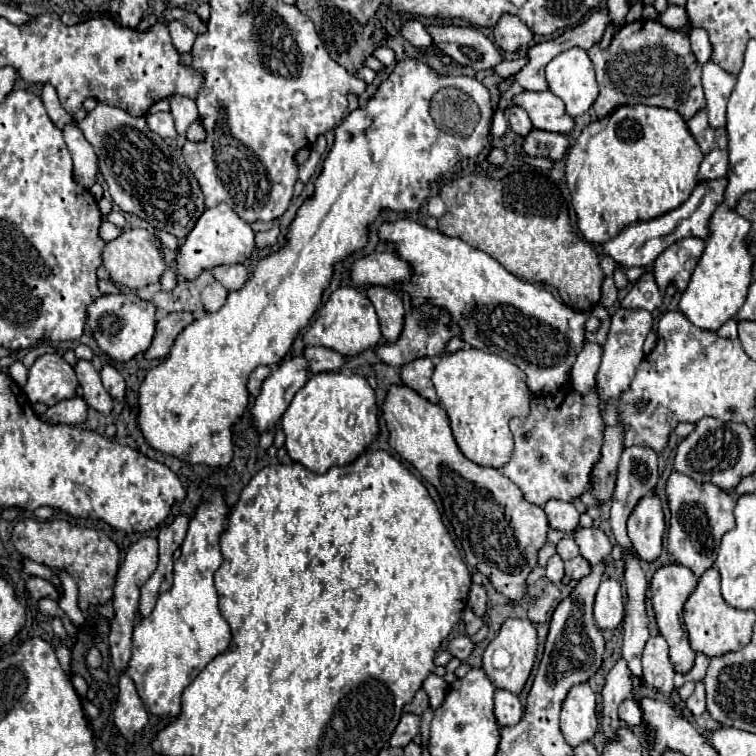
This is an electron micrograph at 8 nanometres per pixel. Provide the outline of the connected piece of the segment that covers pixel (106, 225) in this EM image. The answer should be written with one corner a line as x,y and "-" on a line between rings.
105,220
105,222
101,224
101,228
99,228
99,234
101,234
101,238
103,238
105,242
111,242
113,238
117,238
117,236
121,234
121,230
119,230
115,224
111,224
109,220

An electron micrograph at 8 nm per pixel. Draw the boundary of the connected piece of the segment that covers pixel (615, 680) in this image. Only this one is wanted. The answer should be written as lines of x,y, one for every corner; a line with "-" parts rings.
623,658
617,660
617,664
609,670
609,674
605,676
605,686
603,686
603,732
605,736
611,740
615,738
613,730
617,730
617,726
621,726
621,720
617,716
617,706
627,700
633,698
633,674
627,666
627,662

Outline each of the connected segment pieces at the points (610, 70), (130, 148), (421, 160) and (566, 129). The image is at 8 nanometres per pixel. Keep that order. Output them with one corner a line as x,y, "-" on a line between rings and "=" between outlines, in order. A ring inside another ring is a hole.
637,20
633,24
625,24
611,40
609,48
599,48
595,44
587,50
587,56
591,58
599,82
599,96
593,102
593,108
599,118
609,116
615,108
625,104
649,104
649,106
661,106
677,110
685,120
689,120
697,110
705,108
705,96
701,88
701,64
691,52
689,36
671,28
665,28
659,20
=
97,104
97,108
79,122
79,128
83,128
85,138
97,150
99,170
109,184
109,194
119,210
139,216
153,228
167,230
179,240
185,238
203,214
205,204
199,184
181,152
171,148
161,136
153,134
145,124
145,116
135,118
107,104
=
415,58
399,60
399,62
395,64
393,72
389,74
389,78
381,82
381,86
375,90
375,94
367,100
367,104
365,104
363,108
353,110
353,112
351,112
351,114
335,128
335,142
333,142
333,146
331,146
331,150
329,150
329,154
327,154
327,158
325,158
325,162
323,162
321,174
319,174
317,180
315,180
315,190
313,190
311,198
307,198
307,200
303,202
303,206
297,210
297,216
293,218
293,222
291,222
289,228
287,228
287,244
285,244
283,248
279,248
277,252
269,254
267,258
259,260
257,266
255,266
255,272
253,272
253,276
247,280
247,284
245,284
241,290
237,290
237,292
229,292
229,296
227,296
227,300
225,300
225,304
223,304
223,308
221,308
219,312
205,314
203,318
191,322
191,324
177,336
177,340
175,340
175,344
173,344
173,350
171,350
169,358
163,360
157,368
149,370
149,374
145,376
145,380
143,380
143,384
141,384
141,392
139,392
139,428
141,428
143,436
147,438
147,442
149,442
155,450
165,452
165,454
171,454
171,456
175,456
175,458
179,458
179,460
185,460
185,462
189,462
189,464
227,466
227,464
231,462
231,458
233,458
231,426
233,426
233,424
243,416
243,412
247,410
249,394
247,394
247,390
245,390
245,384
247,384
249,374
251,374
257,366
261,366
261,364
279,364
279,362
283,360
283,356
289,352
289,348
291,348
295,336
299,334
299,330
305,328
305,326
309,324
311,316
315,314
317,306
321,304
323,290
329,286
329,280
331,280
331,276
333,276
333,266
339,264
339,262
343,262
343,260
347,260
353,252
363,250
363,248
367,246
367,240
369,240
369,224
379,216
381,210
393,210
393,212
397,212
397,214
399,214
399,212
415,212
415,210
419,210
421,202
429,196
429,184
431,184
433,180
437,180
439,176
447,174
459,160
477,156
477,154
485,148
485,144
489,142
491,116
493,116
491,94
489,94
489,90
487,90
479,80
469,78
469,76
441,76
441,74
437,74
431,66
427,66
427,64
423,64
423,62
415,60
-
443,86
457,86
457,88
461,88
463,92
467,92
467,94
479,104
481,120
477,122
475,130
473,130
469,136
465,136
465,138
461,138
461,136
451,136
451,134
439,130
439,128
435,126
431,114
429,114
429,102
431,102
433,94
435,94
437,90
441,90
=
525,90
525,92
517,94
511,100
511,104
527,110
533,126
539,130
569,134
573,128
573,118
569,118
569,114
565,114
565,104
561,102
561,98
557,98
549,90
545,90
545,92
527,92

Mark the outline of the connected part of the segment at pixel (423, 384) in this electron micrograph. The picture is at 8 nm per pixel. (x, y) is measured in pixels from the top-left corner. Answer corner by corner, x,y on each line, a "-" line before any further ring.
417,358
401,368
401,382
415,392
419,392
429,402
439,402
435,388
431,384
433,374
433,360
431,358

